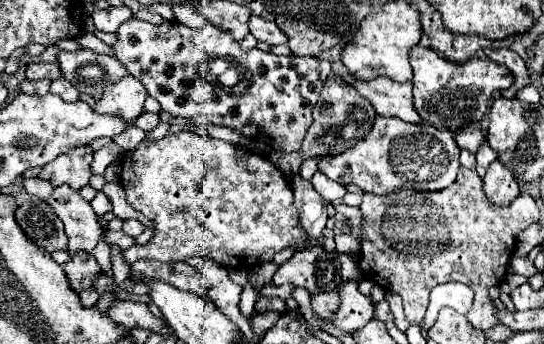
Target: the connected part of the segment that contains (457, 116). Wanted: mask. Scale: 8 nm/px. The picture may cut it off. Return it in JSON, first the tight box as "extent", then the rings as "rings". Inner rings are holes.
{"extent":[410,45,514,133],"rings":[[[422,45],[412,47],[410,65],[414,71],[414,107],[426,123],[436,129],[446,129],[450,133],[454,133],[454,129],[460,129],[462,125],[480,121],[488,111],[488,101],[492,93],[514,85],[514,75],[504,65],[498,65],[490,59],[452,63]]]}

